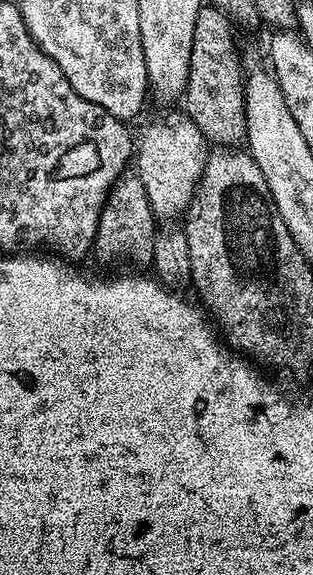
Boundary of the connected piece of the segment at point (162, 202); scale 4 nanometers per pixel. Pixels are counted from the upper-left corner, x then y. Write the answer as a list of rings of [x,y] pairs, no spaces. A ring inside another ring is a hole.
[[[182,112],[179,113],[171,113],[166,118],[161,118],[159,122],[151,121],[137,133],[137,161],[139,157],[137,174],[144,183],[154,216],[159,219],[164,217],[167,221],[173,220],[174,217],[182,218],[186,214],[187,208],[195,198],[195,191],[199,188],[199,180],[209,152],[208,142],[197,127],[197,123],[193,123],[190,117]]]

